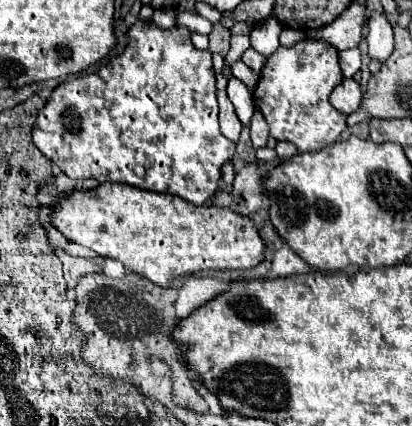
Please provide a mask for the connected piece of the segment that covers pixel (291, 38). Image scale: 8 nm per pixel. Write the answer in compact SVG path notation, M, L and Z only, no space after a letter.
M284 28L284 30L282 30L282 34L280 34L280 46L290 48L290 46L298 44L300 40L304 40L304 38L306 38L304 30L296 30L296 28Z

